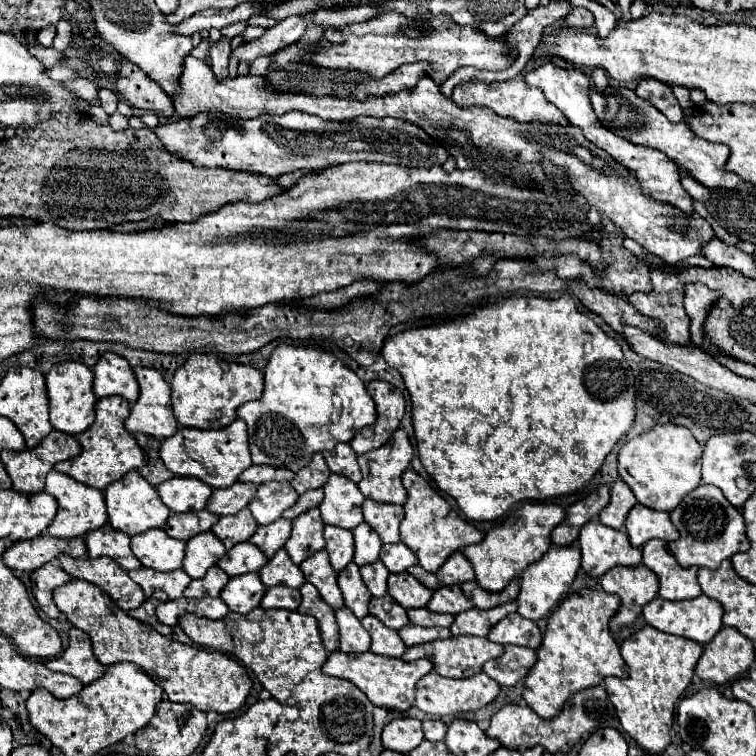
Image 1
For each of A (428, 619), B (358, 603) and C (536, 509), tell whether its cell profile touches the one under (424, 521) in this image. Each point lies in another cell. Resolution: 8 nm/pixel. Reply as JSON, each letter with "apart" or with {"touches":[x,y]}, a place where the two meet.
{"A":"apart","B":"apart","C":{"touches":[474,543]}}

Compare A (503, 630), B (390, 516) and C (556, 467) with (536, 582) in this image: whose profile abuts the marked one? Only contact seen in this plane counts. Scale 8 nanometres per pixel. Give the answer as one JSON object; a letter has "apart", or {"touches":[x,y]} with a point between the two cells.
{"A":{"touches":[525,617]},"B":"apart","C":"apart"}

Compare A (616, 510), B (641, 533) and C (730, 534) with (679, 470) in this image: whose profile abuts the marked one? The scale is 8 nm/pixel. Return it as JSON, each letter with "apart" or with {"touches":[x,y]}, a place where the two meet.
{"A":{"touches":[630,489]},"B":{"touches":[652,508]},"C":{"touches":[686,495]}}

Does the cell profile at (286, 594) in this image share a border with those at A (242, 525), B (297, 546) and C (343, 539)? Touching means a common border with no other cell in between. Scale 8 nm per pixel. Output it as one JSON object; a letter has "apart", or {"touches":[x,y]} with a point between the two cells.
{"A":"apart","B":"apart","C":"apart"}

